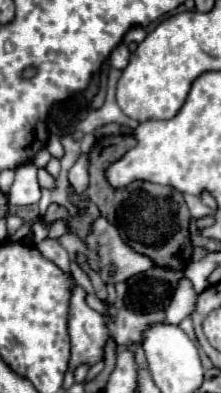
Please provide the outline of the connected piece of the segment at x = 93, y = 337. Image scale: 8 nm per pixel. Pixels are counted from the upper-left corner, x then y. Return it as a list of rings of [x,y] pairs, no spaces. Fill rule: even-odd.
[[[80,286],[72,288],[70,294],[70,320],[68,334],[72,340],[72,358],[70,368],[74,370],[80,364],[96,364],[104,354],[104,344],[110,336],[102,314],[88,308],[84,302],[86,292]]]

